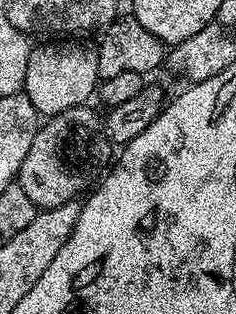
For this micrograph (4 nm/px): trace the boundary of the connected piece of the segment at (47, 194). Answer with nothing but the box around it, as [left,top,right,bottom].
[16,104,112,209]

